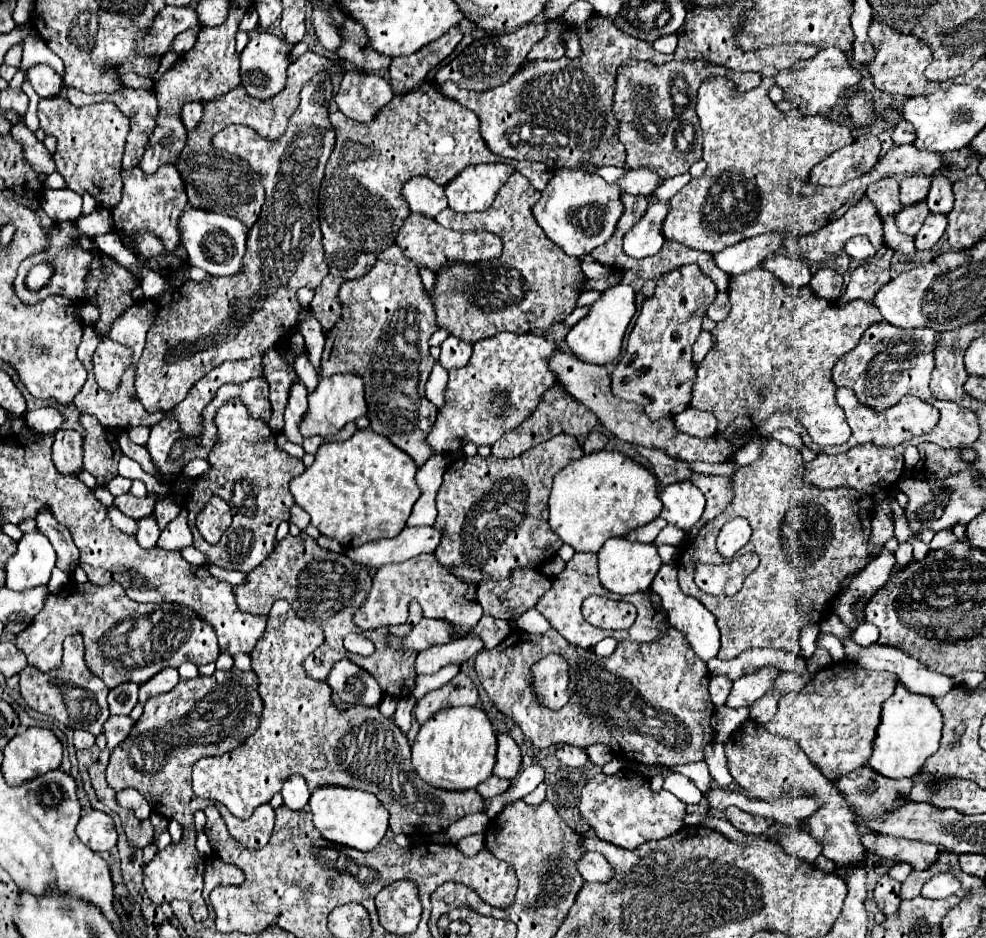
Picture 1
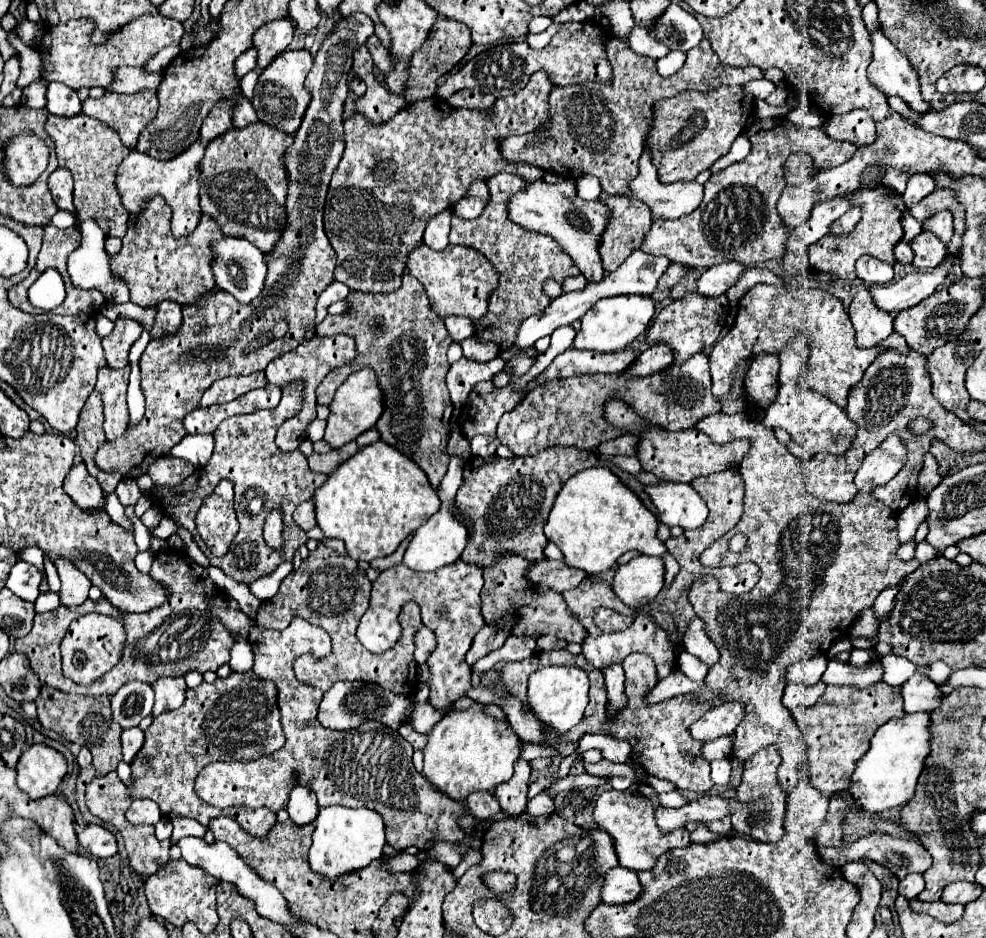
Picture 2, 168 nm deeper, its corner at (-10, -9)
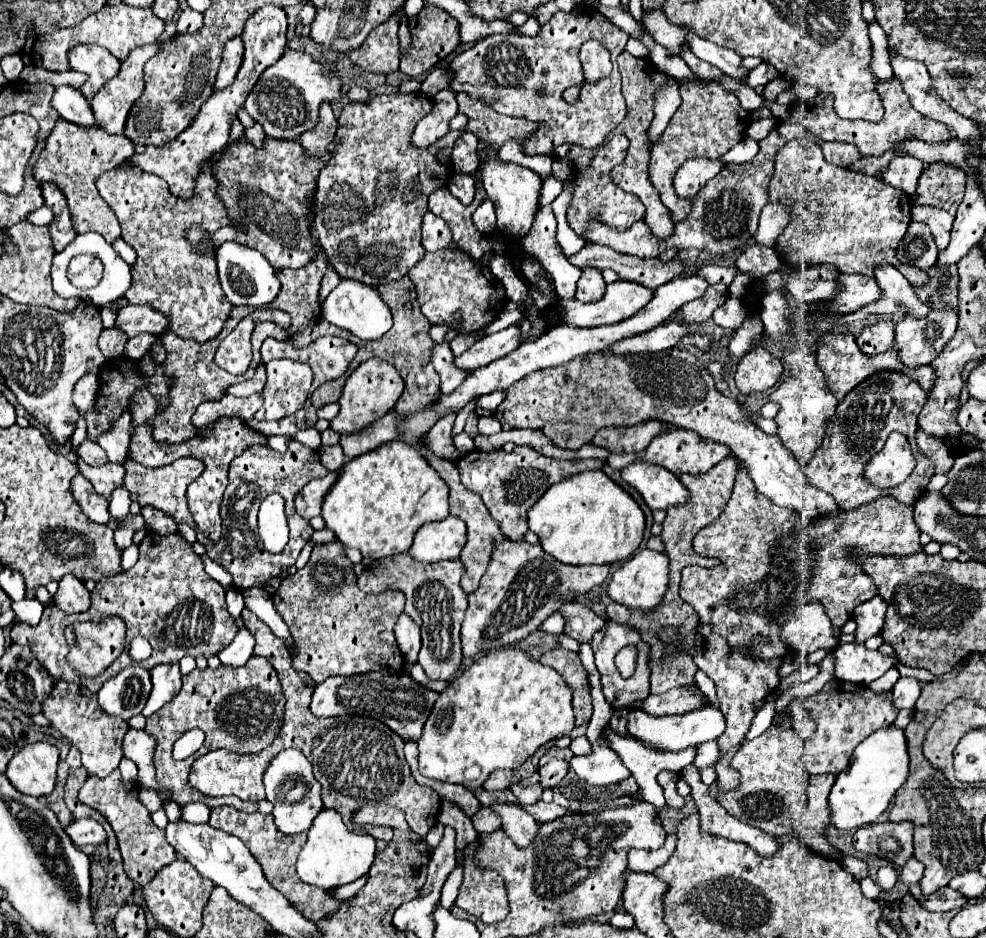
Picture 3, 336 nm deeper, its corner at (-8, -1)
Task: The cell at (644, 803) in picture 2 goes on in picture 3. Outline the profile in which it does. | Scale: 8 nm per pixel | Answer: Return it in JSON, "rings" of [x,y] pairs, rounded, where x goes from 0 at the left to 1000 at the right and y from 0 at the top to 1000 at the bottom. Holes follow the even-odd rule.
{"rings":[[[680,889],[671,904],[667,906],[641,906],[637,910],[637,928],[639,930],[663,930],[665,925],[673,923],[682,913],[686,902],[686,889]]]}

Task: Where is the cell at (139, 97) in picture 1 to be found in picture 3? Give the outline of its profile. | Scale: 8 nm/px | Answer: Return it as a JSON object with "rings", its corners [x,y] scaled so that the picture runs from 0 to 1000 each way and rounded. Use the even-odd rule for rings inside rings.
{"rings":[[[152,47],[152,49],[142,49],[138,53],[132,55],[132,60],[128,62],[128,66],[124,68],[122,77],[110,85],[110,90],[105,90],[97,102],[91,107],[91,113],[95,117],[95,124],[97,124],[97,132],[101,136],[105,136],[108,141],[112,143],[124,143],[126,141],[126,132],[128,132],[128,126],[130,126],[130,119],[134,115],[134,111],[138,109],[138,104],[142,104],[144,96],[146,96],[146,68],[160,55],[162,47]]]}

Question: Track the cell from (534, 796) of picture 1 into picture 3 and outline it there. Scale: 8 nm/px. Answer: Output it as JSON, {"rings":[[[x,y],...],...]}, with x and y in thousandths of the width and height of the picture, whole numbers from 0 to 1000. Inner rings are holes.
{"rings":[[[519,836],[517,842],[519,842],[519,846],[521,846],[529,857],[542,857],[542,855],[546,855],[548,849],[550,849],[550,840],[548,840],[548,836],[538,836],[538,838]]]}

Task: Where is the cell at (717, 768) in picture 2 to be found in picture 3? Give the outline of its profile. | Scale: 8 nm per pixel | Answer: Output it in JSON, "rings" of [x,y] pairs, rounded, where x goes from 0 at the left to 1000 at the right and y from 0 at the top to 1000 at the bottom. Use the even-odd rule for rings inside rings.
{"rings":[[[718,789],[706,797],[706,808],[702,810],[702,814],[708,819],[720,818],[724,814],[724,810],[728,808],[730,800],[727,789]]]}

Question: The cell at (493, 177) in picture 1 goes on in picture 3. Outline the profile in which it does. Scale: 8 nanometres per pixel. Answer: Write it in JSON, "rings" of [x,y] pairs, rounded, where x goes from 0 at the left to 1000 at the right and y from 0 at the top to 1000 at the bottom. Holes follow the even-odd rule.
{"rings":[[[460,186],[458,192],[454,194],[454,203],[471,220],[479,217],[479,213],[481,213],[481,192],[479,192],[477,186]]]}

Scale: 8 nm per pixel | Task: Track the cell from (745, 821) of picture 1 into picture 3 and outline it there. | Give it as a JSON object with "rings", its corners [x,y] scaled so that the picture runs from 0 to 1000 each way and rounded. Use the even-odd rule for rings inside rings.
{"rings":[[[781,774],[773,785],[755,791],[740,814],[751,825],[751,836],[740,844],[726,844],[726,853],[748,874],[775,885],[781,891],[797,891],[817,864],[819,823],[813,814],[813,787],[801,774]]]}

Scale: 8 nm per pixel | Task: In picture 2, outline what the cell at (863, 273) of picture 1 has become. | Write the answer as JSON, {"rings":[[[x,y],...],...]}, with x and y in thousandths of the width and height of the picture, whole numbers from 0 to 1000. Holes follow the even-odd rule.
{"rings":[[[872,307],[868,311],[860,328],[860,335],[868,352],[868,367],[872,371],[888,369],[905,354],[907,339],[903,337],[903,333],[895,333],[895,328],[886,328],[886,320],[882,320],[880,307]]]}

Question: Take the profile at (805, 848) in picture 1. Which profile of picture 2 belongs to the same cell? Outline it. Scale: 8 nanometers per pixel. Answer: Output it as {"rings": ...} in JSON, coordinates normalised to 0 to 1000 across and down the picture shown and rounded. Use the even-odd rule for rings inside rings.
{"rings":[[[884,887],[880,891],[874,891],[872,896],[868,896],[866,900],[862,900],[860,904],[858,902],[852,902],[852,904],[846,904],[846,902],[834,902],[830,904],[830,910],[832,910],[832,917],[836,921],[842,921],[842,923],[856,923],[858,919],[864,919],[864,917],[886,917],[895,923],[899,923],[905,932],[909,932],[913,938],[923,932],[923,930],[939,930],[939,925],[945,923],[945,913],[941,910],[941,906],[927,898],[927,896],[911,896],[911,893],[905,893],[901,889],[895,889],[895,887]]]}

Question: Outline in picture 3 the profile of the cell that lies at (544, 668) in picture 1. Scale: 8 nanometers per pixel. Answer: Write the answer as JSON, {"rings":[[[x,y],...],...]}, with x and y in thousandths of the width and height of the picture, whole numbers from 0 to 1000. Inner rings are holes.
{"rings":[[[525,689],[495,693],[475,714],[454,725],[452,736],[448,736],[444,746],[440,748],[438,759],[430,772],[428,787],[424,789],[424,821],[432,829],[467,836],[475,842],[485,842],[501,821],[525,821],[538,806],[542,806],[546,797],[550,797],[562,787],[576,785],[582,774],[584,772],[580,761],[580,736],[564,714],[538,701]],[[479,817],[481,825],[471,825]]]}

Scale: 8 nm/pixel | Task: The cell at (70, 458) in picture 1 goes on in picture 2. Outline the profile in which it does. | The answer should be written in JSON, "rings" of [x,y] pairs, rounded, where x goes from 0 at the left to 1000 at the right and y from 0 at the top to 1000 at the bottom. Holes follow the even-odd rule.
{"rings":[[[79,493],[65,510],[65,522],[81,542],[105,542],[105,527],[101,516],[89,505],[87,495]]]}

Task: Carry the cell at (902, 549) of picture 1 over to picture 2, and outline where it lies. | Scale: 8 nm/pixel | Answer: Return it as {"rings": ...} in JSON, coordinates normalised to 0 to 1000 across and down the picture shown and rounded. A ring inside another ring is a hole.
{"rings":[[[937,576],[937,578],[931,578],[929,580],[929,591],[927,591],[927,595],[931,597],[931,599],[943,599],[945,595],[949,595],[949,586]]]}

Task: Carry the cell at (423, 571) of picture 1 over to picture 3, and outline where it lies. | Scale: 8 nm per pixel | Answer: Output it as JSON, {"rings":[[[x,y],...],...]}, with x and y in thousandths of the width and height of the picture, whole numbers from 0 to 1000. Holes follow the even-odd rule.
{"rings":[[[410,588],[377,599],[363,614],[363,627],[371,633],[385,633],[389,629],[406,629],[412,633],[412,655],[428,672],[426,710],[436,725],[454,725],[467,712],[467,665],[475,646],[475,635],[467,627],[469,612],[471,603],[460,601],[458,597],[434,601],[422,599],[418,593],[414,593],[414,588]]]}

